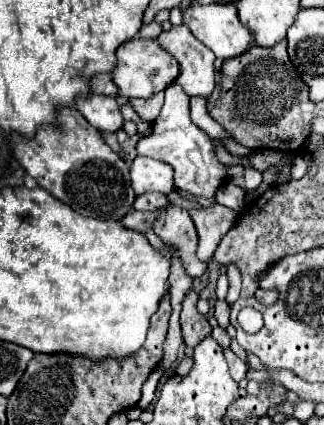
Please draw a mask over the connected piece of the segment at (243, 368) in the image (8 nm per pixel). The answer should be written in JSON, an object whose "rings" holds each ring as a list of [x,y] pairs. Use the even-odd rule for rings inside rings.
{"rings":[[[225,349],[223,351],[225,353],[225,357],[227,357],[227,363],[229,363],[229,373],[231,373],[231,377],[235,379],[235,381],[241,381],[241,379],[245,379],[245,373],[247,373],[247,363],[245,361],[241,361],[231,349]]]}

